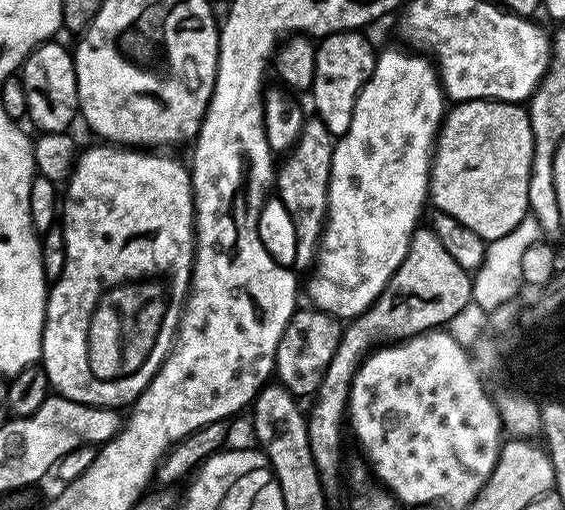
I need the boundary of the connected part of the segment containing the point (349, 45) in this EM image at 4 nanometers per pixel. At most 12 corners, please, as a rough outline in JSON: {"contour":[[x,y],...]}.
{"contour":[[359,31],[318,42],[309,96],[336,139],[349,131],[377,49]]}

